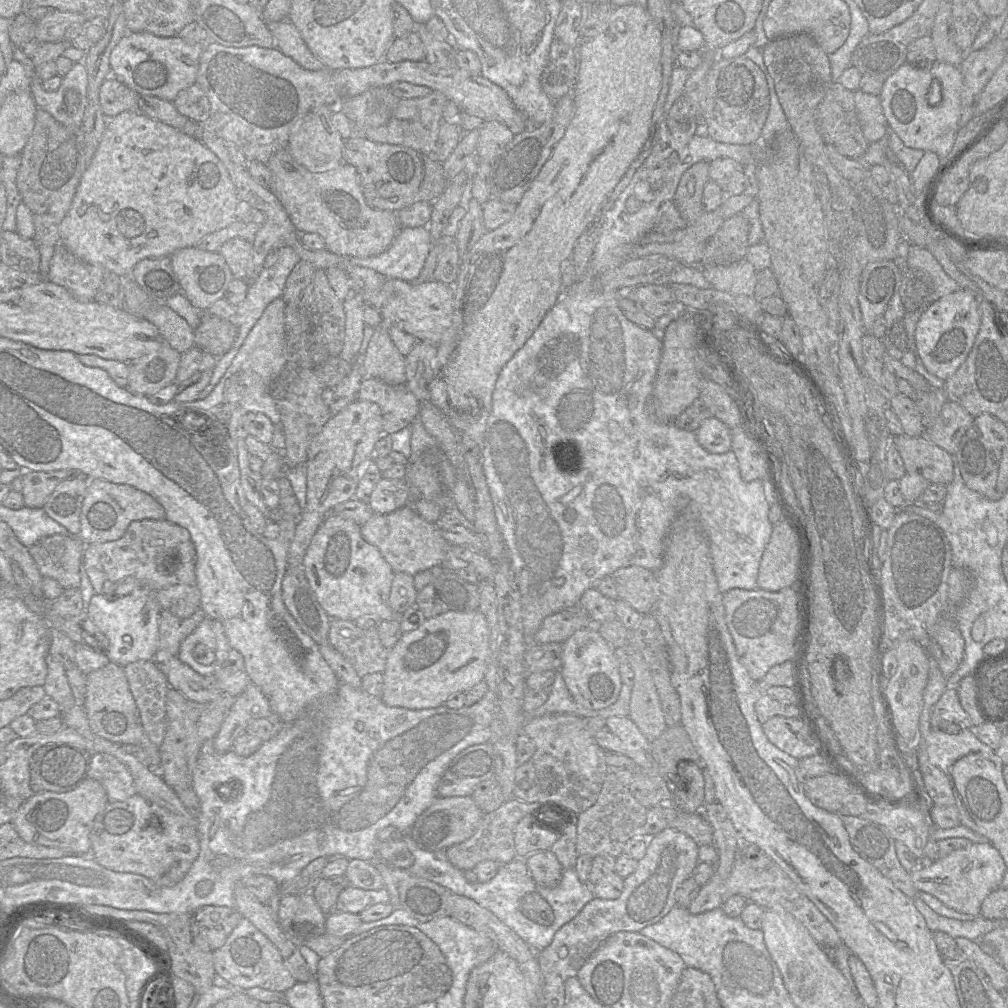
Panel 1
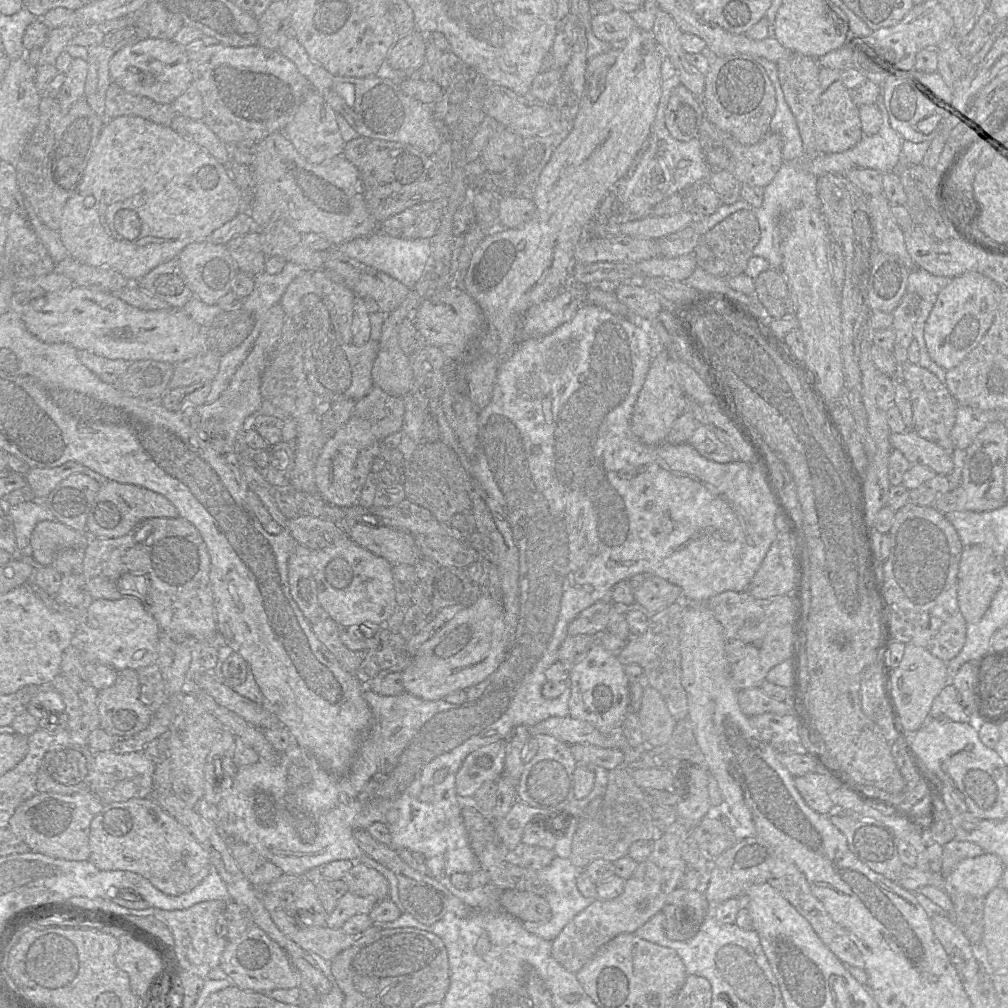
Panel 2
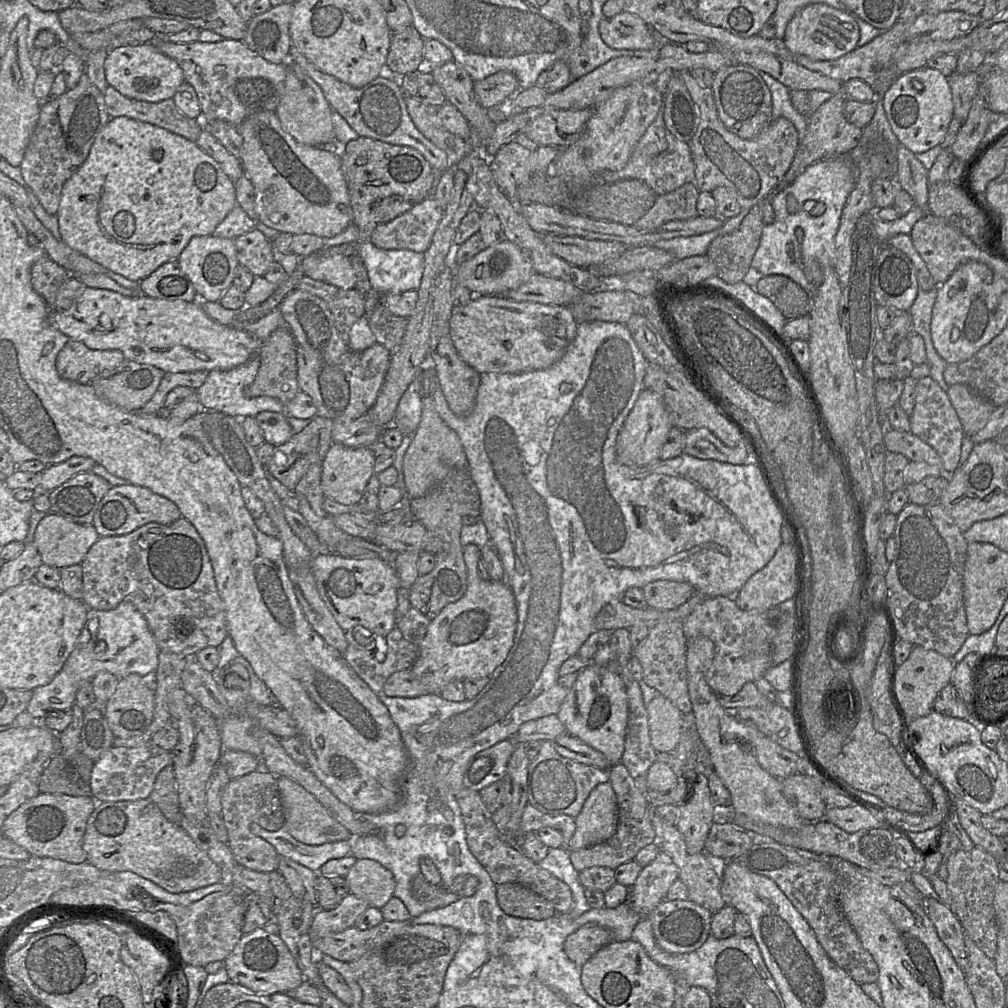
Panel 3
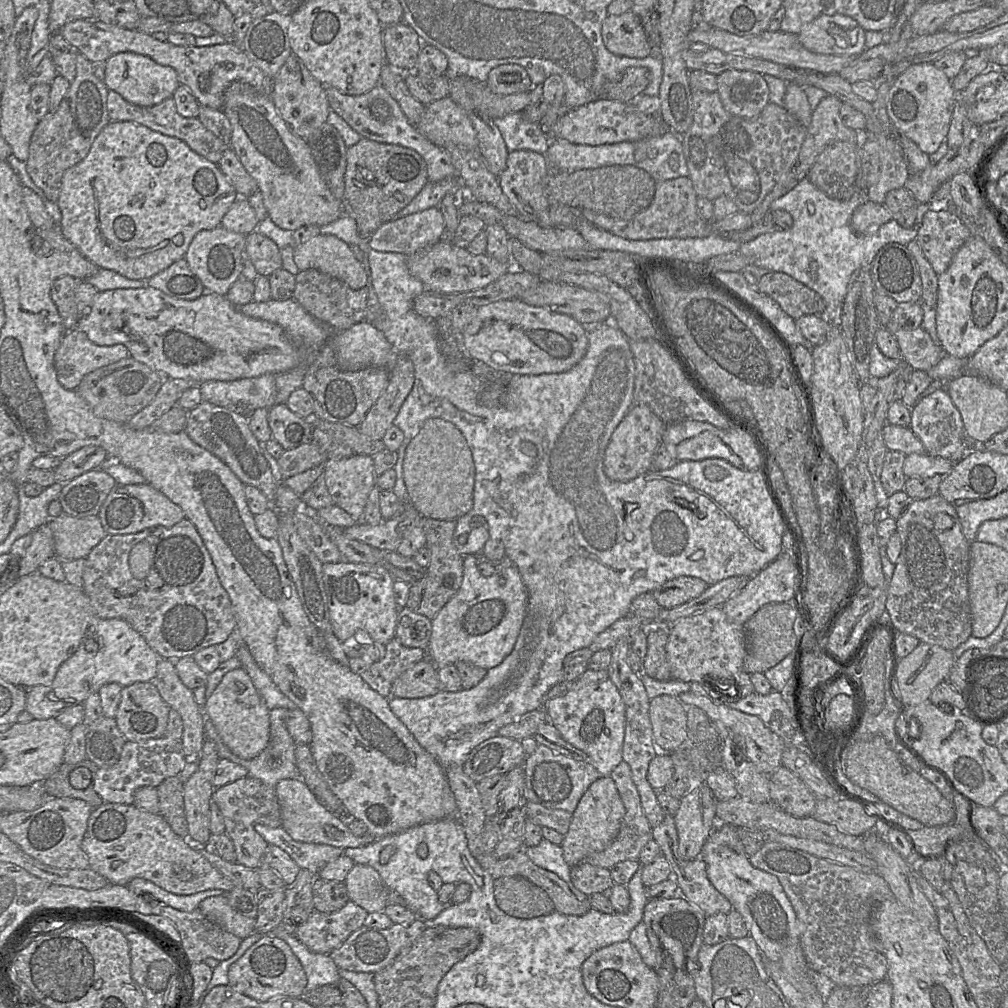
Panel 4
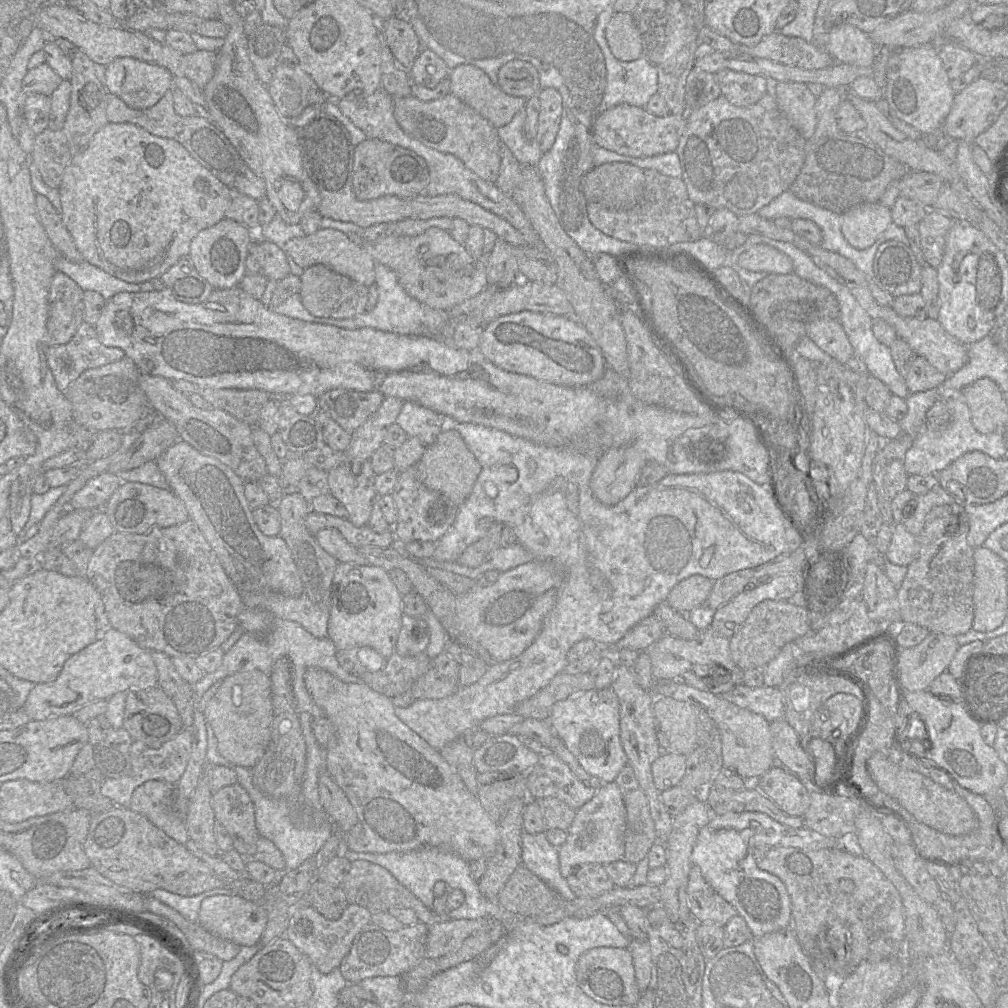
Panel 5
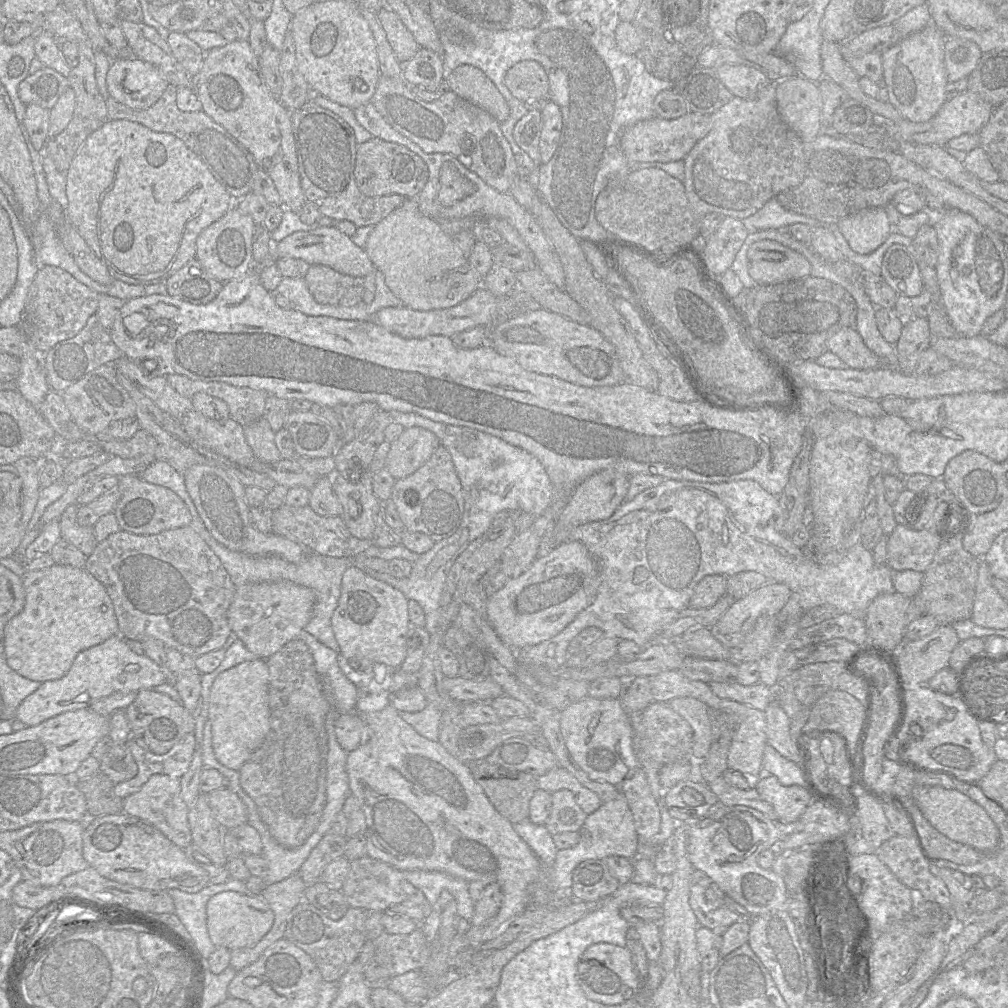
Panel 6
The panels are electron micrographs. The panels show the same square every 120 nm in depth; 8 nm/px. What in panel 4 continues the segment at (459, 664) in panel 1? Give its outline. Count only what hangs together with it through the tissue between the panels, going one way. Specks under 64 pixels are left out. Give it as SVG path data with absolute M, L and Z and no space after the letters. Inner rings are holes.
M469 554L464 557L463 580L458 592L431 620L431 636L426 652L436 667L464 661L489 670L499 665L514 648L528 606L527 588L519 570L506 556L496 565L497 571L492 576L482 576L478 563L479 555Z

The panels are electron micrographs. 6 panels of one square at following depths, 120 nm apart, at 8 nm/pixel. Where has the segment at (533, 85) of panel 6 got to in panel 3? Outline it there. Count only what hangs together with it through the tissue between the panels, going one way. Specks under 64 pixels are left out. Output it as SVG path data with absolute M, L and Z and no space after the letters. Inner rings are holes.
M499 71L483 80L474 81L476 99L486 109L508 102L519 90L518 80L510 71Z

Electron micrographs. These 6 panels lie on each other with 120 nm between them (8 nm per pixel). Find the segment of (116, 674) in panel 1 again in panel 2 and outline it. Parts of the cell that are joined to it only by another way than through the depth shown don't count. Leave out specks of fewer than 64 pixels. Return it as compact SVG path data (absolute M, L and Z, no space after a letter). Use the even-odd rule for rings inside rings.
M127 668L118 671L115 683L98 691L98 712L100 729L109 735L133 735L149 725L152 712L141 701L140 684L135 670Z

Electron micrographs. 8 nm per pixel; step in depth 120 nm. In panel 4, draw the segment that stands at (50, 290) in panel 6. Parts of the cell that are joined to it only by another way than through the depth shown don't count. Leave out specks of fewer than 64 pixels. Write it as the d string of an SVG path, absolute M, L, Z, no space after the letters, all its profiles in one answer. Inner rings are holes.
M65 275L57 278L51 286L51 299L62 318L64 328L67 332L76 327L80 318L75 300L75 291L79 281L84 280L77 280L69 275Z

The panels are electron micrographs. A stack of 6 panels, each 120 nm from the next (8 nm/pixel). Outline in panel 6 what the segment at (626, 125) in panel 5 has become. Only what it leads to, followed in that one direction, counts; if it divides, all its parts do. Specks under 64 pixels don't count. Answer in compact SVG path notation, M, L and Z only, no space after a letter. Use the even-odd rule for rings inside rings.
M688 112L675 119L657 116L627 127L620 138L621 149L629 162L673 162L684 160L694 145L712 128L711 115Z

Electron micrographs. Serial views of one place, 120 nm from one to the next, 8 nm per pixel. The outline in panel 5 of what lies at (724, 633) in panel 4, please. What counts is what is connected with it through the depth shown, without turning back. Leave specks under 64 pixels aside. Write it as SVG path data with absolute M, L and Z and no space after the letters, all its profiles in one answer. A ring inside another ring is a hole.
M709 627L701 630L700 636L695 640L685 640L665 634L646 649L652 664L652 674L657 682L680 680L687 671L692 671L704 683L705 690L715 695L727 693L736 686L735 677L722 663L733 663L730 651L730 639L716 634Z

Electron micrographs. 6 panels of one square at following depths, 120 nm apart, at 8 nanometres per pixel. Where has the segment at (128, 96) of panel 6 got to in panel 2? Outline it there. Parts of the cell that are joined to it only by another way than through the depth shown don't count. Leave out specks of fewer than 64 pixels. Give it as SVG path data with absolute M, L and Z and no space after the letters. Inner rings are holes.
M152 37L117 50L109 61L109 74L125 91L160 104L172 104L192 83L186 47L173 40Z

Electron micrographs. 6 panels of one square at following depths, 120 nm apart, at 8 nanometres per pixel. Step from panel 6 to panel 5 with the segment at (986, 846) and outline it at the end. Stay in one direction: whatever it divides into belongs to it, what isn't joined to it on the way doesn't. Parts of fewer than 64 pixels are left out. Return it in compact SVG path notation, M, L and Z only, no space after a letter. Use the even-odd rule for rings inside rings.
M874 752L868 758L866 768L877 787L896 799L917 821L949 835L964 835L977 828L972 808L953 789L947 789L918 772L902 768L884 753Z

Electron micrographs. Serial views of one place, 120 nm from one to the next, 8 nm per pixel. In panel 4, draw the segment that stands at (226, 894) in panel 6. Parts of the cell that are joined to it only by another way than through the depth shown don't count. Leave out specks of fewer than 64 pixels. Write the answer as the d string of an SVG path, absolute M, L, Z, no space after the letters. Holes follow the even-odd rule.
M225 895L211 896L198 906L198 910L209 920L240 939L255 931L256 919L248 918L232 908Z

